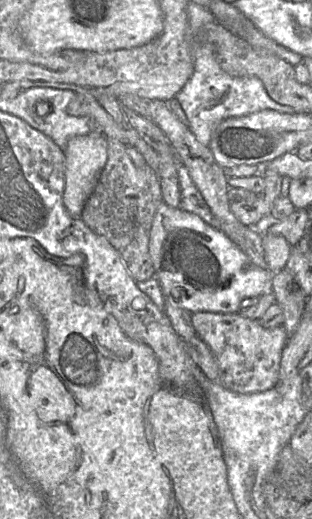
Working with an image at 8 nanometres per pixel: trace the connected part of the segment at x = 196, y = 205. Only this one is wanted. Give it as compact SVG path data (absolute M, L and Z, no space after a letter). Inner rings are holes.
M178 161L178 180L180 186L180 208L198 215L210 226L220 229L221 226L207 205L200 191L188 174L187 169Z

